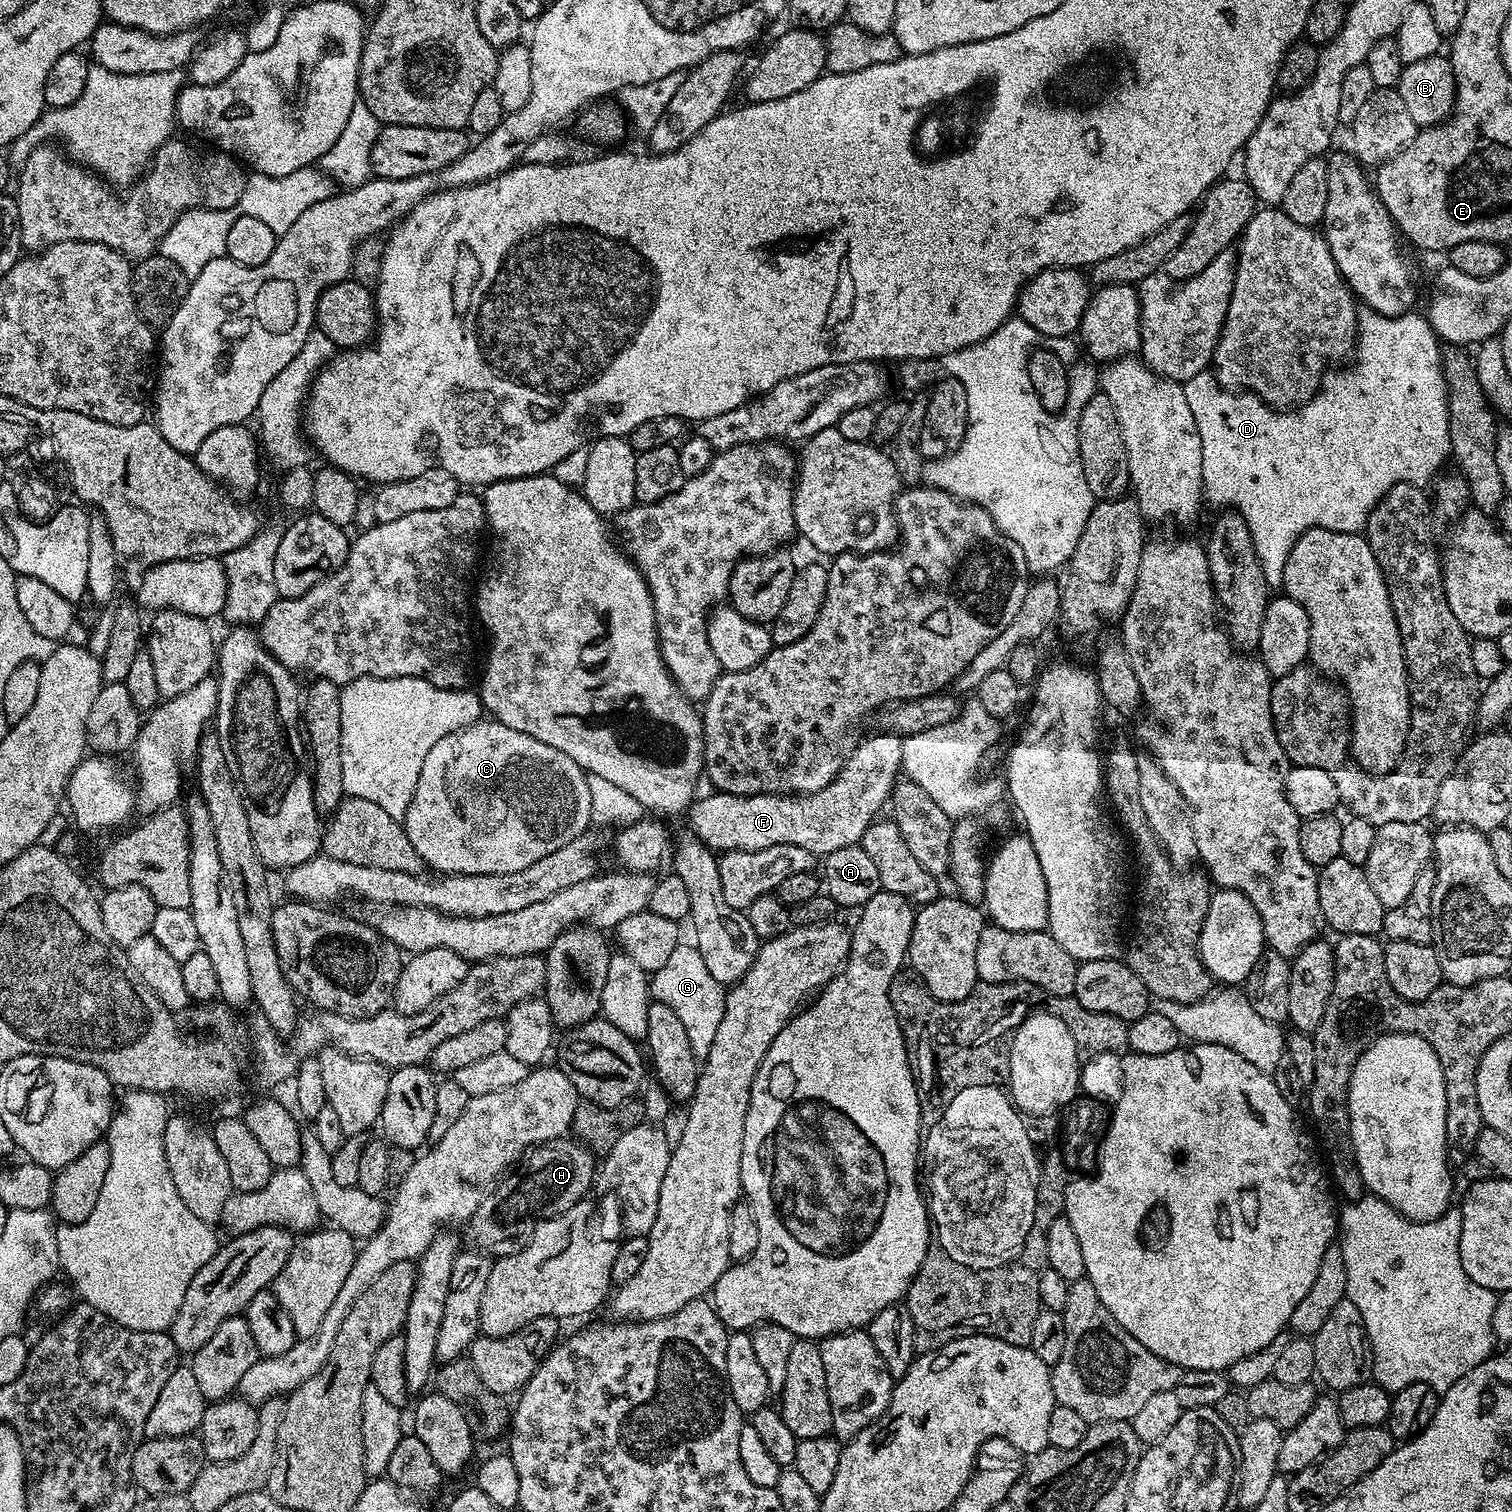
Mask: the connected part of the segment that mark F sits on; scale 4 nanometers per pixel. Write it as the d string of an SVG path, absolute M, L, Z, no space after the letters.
M887 734L888 736L870 736L866 740L861 739L856 747L852 749L850 755L847 757L843 770L831 780L822 790L817 792L810 792L807 794L793 794L791 796L775 796L774 794L756 794L754 796L739 796L738 794L730 794L729 792L721 792L719 790L713 791L713 796L701 795L699 799L693 803L692 807L686 813L686 820L692 823L691 831L697 836L703 844L707 844L709 848L715 850L717 853L723 854L725 852L753 852L754 850L766 850L770 846L802 846L802 850L810 850L818 858L823 858L834 850L842 850L842 846L854 846L860 844L864 839L866 830L874 823L876 823L880 812L889 803L893 788L898 783L898 777L901 775L904 767L904 740L899 735Z

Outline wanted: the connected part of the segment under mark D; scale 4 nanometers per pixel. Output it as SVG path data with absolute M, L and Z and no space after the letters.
M1413 310L1403 312L1401 316L1379 316L1374 311L1365 311L1358 320L1358 343L1354 349L1356 365L1353 368L1340 368L1337 372L1329 371L1321 382L1320 389L1295 410L1277 410L1252 392L1224 388L1216 380L1215 375L1208 370L1194 374L1194 378L1183 381L1186 402L1190 405L1190 414L1194 414L1196 429L1202 438L1202 478L1205 501L1209 505L1217 504L1217 509L1231 510L1244 519L1250 530L1250 538L1256 547L1269 589L1276 590L1283 585L1286 558L1290 558L1290 550L1294 550L1294 542L1298 542L1303 532L1311 528L1325 528L1335 532L1363 533L1368 527L1368 516L1374 510L1374 506L1395 484L1427 485L1427 480L1431 481L1441 471L1439 468L1444 463L1449 463L1452 443L1448 425L1448 387L1444 381L1442 348L1438 343L1435 330L1428 323L1427 315L1420 313L1419 316L1418 312Z

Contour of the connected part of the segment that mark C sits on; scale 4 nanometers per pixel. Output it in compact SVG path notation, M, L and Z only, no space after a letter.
M482 718L469 728L458 730L454 734L446 734L426 754L426 762L422 762L422 774L418 774L418 786L414 786L414 798L410 798L410 806L406 810L402 825L410 842L424 860L425 865L436 874L445 876L473 876L474 874L514 874L514 870L526 870L526 866L534 866L538 858L546 858L546 854L554 854L554 850L562 850L566 842L574 842L574 838L585 835L588 824L593 823L590 810L590 786L588 776L583 768L574 762L574 758L566 758L562 750L554 750L554 746L546 746L546 742L538 742L538 738L530 738L530 734L522 734L518 730L510 730L510 726L500 723L495 718Z

